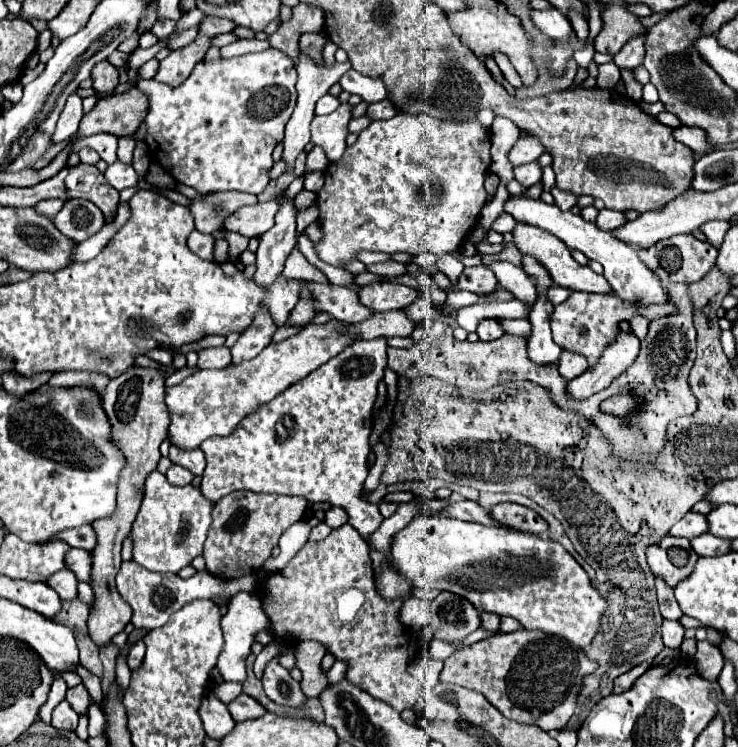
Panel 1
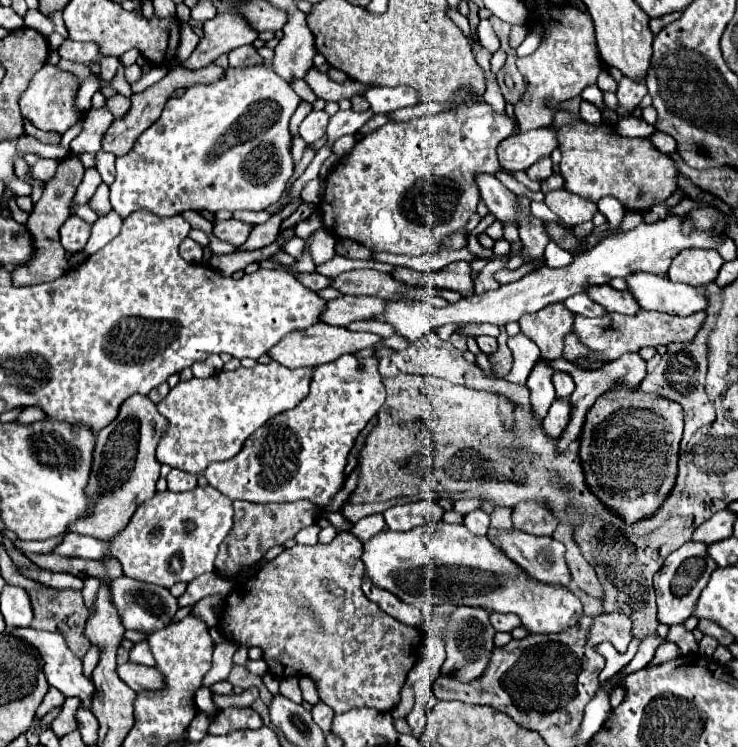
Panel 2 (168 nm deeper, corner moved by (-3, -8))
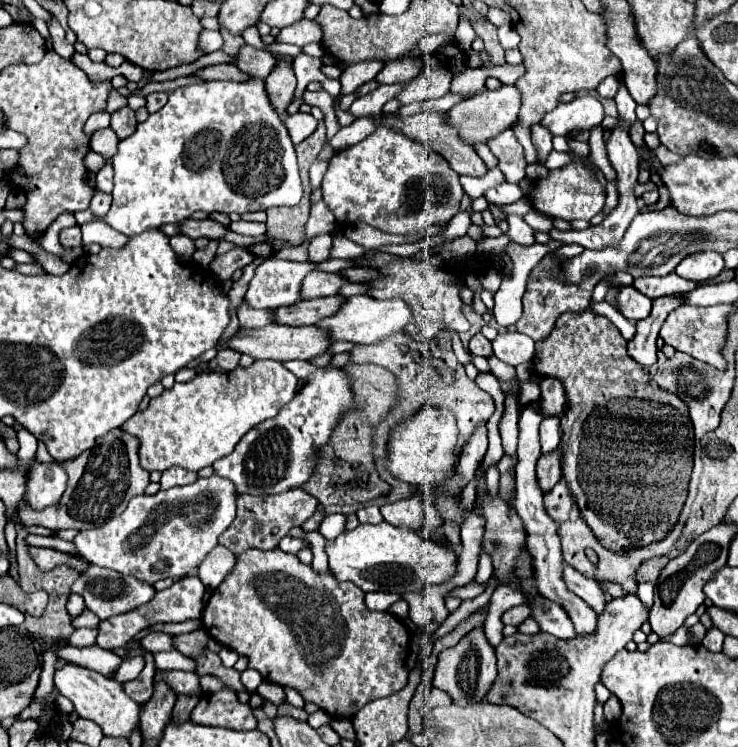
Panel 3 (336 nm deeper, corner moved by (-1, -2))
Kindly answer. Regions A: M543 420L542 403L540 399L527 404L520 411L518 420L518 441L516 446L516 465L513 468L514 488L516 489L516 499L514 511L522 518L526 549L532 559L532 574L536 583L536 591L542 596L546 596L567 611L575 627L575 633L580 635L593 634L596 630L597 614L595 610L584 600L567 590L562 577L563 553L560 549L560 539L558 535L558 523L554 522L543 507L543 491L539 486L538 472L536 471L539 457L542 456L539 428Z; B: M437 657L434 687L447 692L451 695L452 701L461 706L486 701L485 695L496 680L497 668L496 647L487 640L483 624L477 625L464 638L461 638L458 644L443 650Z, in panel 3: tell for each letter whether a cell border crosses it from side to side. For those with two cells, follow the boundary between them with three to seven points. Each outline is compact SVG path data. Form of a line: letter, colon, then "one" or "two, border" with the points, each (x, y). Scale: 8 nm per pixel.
A: one
B: one

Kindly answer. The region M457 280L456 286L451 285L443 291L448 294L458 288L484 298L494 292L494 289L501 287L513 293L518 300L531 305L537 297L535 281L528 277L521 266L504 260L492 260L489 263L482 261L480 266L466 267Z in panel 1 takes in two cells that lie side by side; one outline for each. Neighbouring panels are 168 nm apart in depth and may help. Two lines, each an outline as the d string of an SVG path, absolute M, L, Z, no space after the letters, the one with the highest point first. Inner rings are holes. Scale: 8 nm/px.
M492 260L489 263L482 261L481 265L495 273L499 287L509 290L518 300L531 305L535 303L537 297L535 281L528 277L521 266L504 260Z
M482 265L464 268L457 280L456 286L451 285L450 288L443 291L448 294L454 288L458 288L458 290L467 290L484 298L487 294L494 292L494 289L499 288L499 281L495 273Z

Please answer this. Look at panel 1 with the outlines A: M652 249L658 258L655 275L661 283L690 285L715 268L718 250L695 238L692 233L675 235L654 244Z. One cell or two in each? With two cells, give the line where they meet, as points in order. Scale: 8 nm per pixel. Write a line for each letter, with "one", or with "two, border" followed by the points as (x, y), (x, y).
A: one

